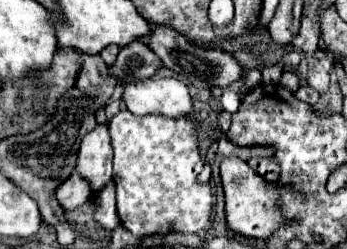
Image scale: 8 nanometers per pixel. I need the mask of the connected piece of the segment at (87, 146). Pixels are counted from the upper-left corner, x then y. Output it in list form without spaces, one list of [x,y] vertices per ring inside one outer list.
[[[98,123],[94,131],[82,137],[76,169],[90,183],[92,193],[100,191],[106,181],[112,181],[112,143],[108,125]]]

